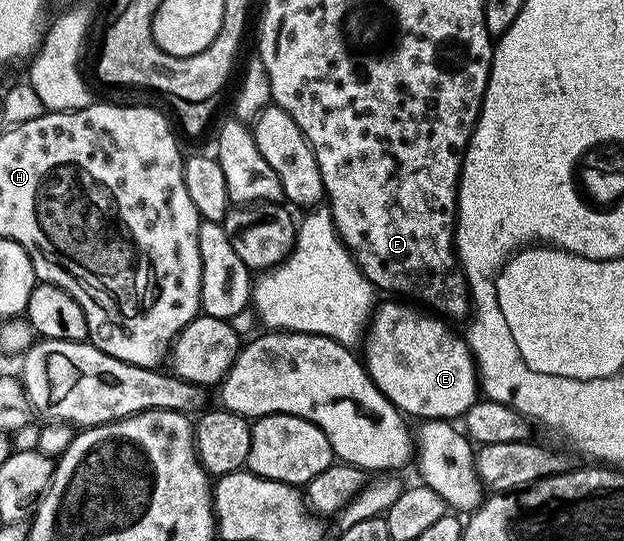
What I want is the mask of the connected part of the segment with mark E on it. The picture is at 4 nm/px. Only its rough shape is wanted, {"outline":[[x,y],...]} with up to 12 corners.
{"outline":[[396,299],[362,338],[372,382],[409,418],[463,418],[463,336]]}

